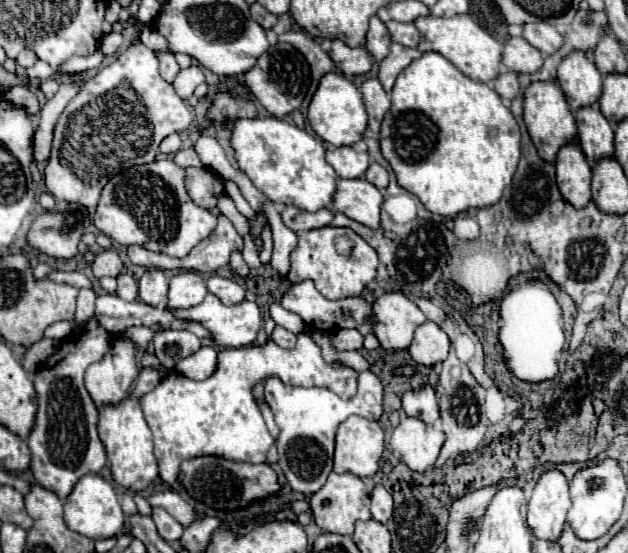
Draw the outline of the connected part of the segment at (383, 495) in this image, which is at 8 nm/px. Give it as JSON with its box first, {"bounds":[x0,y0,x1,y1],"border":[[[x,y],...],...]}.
{"bounds":[371,485,393,523],"border":[[[375,485],[371,491],[371,515],[379,523],[387,523],[393,515],[393,497],[383,485]]]}

